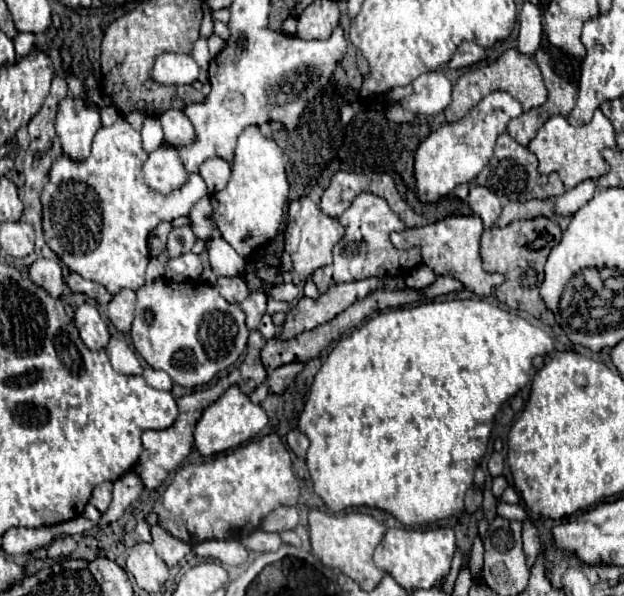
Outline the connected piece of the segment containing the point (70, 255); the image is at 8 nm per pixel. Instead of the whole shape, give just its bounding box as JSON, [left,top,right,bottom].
[42,117,208,295]

